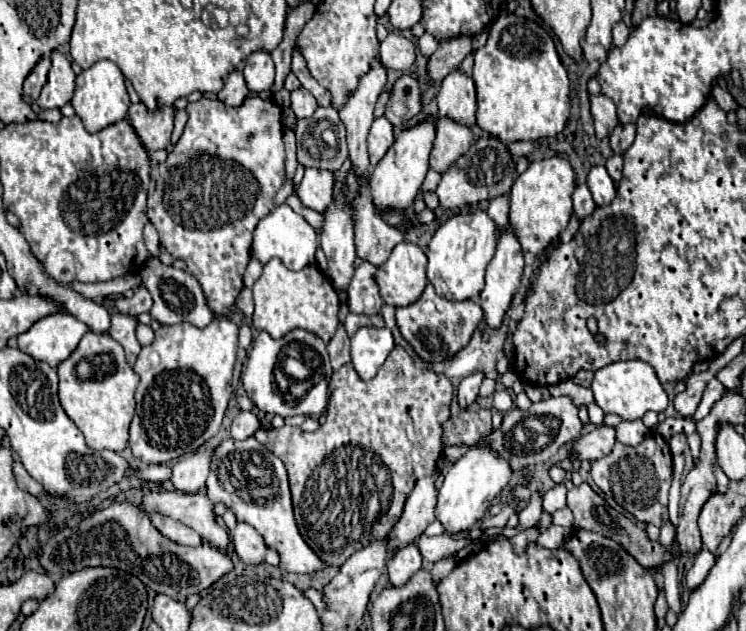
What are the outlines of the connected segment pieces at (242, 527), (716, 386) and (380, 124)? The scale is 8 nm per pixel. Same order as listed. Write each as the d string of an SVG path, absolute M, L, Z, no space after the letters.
M238 523L232 531L232 543L238 559L248 565L260 565L266 559L266 545L262 535L246 523Z
M714 377L712 381L708 381L706 383L706 391L704 391L704 395L702 395L702 401L700 401L700 405L698 405L698 409L696 409L696 413L694 413L694 421L700 421L700 419L704 419L708 413L710 413L710 409L712 409L712 405L724 395L724 385Z
M386 115L374 119L370 135L368 135L368 153L370 153L370 167L376 167L378 161L384 157L388 147L394 143L394 131L392 123L386 119Z

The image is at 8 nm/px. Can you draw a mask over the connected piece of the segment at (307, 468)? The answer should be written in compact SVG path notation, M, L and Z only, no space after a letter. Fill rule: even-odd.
M394 347L378 375L368 383L364 383L350 365L342 365L338 371L334 371L330 379L328 417L318 431L308 433L300 427L282 425L278 429L260 427L254 433L258 443L284 461L288 469L298 531L326 565L340 567L354 551L388 535L388 531L400 519L406 497L414 489L416 479L420 475L432 475L436 469L436 461L442 453L442 423L450 415L450 401L452 383L444 375L418 369L402 347ZM374 493L382 493L376 513L370 511Z

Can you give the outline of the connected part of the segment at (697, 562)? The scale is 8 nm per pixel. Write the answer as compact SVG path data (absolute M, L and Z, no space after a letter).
M702 549L702 551L696 555L692 569L686 573L686 585L688 585L690 591L696 589L696 587L706 579L706 575L708 575L708 571L714 567L714 563L716 563L716 555L710 553L708 549Z

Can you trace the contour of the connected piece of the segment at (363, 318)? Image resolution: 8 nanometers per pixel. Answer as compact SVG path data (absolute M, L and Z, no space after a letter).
M348 313L346 321L344 321L344 329L348 331L348 335L354 335L360 327L384 327L384 319L382 319L382 315Z

